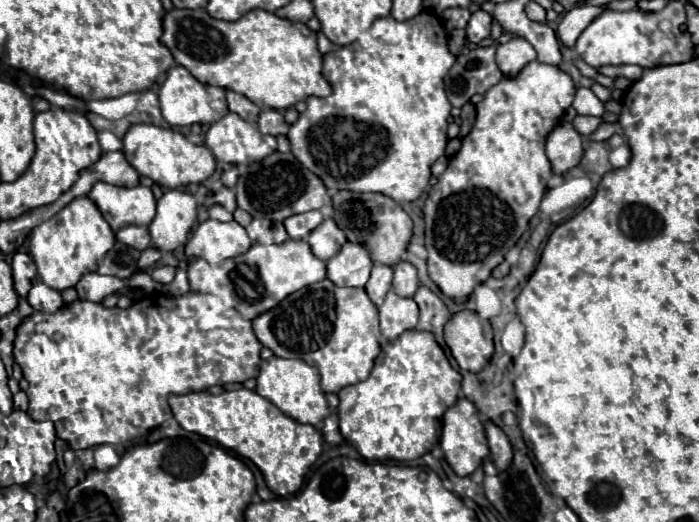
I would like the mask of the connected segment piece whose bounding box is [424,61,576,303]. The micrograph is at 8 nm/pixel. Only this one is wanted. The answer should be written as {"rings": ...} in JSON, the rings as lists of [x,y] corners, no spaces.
{"rings":[[[532,61],[528,63],[516,77],[504,77],[500,83],[496,83],[492,89],[488,89],[484,93],[484,99],[476,105],[476,121],[470,129],[470,133],[462,139],[462,147],[460,151],[450,159],[448,163],[448,169],[438,177],[436,185],[430,189],[428,193],[428,199],[424,203],[424,221],[426,221],[426,249],[428,249],[428,275],[430,279],[440,287],[440,291],[448,297],[452,297],[456,303],[462,303],[468,299],[468,295],[472,293],[474,285],[476,283],[482,283],[490,277],[490,271],[500,265],[504,261],[504,255],[516,245],[516,241],[522,237],[522,233],[526,231],[528,227],[528,221],[536,215],[538,207],[540,207],[540,201],[546,193],[546,185],[548,185],[548,179],[552,177],[552,163],[550,159],[546,157],[546,137],[550,135],[550,131],[558,125],[558,121],[562,119],[562,115],[566,113],[566,109],[572,105],[576,97],[576,87],[574,87],[574,81],[568,73],[564,73],[560,67],[556,65],[546,65],[546,63],[540,63],[540,61]]]}

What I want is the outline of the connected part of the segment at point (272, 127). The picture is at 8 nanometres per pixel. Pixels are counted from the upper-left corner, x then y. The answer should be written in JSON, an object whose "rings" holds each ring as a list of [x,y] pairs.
{"rings":[[[262,109],[258,119],[258,129],[264,135],[286,135],[290,125],[284,121],[284,115],[276,109]]]}

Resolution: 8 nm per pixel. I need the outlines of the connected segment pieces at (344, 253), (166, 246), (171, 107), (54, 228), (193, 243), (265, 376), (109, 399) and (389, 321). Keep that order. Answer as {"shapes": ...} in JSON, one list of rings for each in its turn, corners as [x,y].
{"shapes":[[[[346,241],[336,257],[326,261],[328,267],[328,279],[336,285],[350,285],[350,287],[364,287],[370,271],[372,271],[372,259],[364,245]]],[[[170,189],[158,199],[158,211],[150,223],[152,243],[160,251],[174,251],[188,239],[196,223],[198,199],[186,189]]],[[[174,65],[162,87],[160,87],[160,109],[164,119],[170,125],[192,125],[192,123],[214,123],[226,115],[229,110],[226,102],[226,96],[222,87],[212,87],[208,83],[198,81],[186,67]]],[[[76,197],[70,201],[60,213],[40,223],[30,237],[30,253],[36,261],[40,279],[52,289],[68,289],[74,287],[76,281],[84,273],[92,273],[98,269],[106,251],[112,249],[116,235],[108,221],[104,221],[100,209],[90,197]]],[[[208,219],[196,227],[190,241],[184,247],[186,257],[200,257],[212,265],[220,265],[224,259],[244,255],[252,241],[246,229],[236,221],[222,223]]],[[[270,357],[262,361],[260,373],[256,377],[256,393],[272,401],[282,413],[288,417],[308,423],[308,425],[318,425],[324,421],[330,411],[326,403],[326,395],[320,389],[320,373],[316,367],[300,361],[300,359],[282,359],[282,357]]],[[[186,293],[180,297],[168,297],[168,295],[158,295],[158,299],[154,297],[146,297],[146,299],[138,299],[132,303],[132,307],[128,309],[120,309],[120,307],[104,307],[102,303],[92,303],[92,301],[82,301],[76,299],[64,307],[60,307],[56,313],[38,313],[34,311],[30,317],[26,317],[18,329],[16,329],[16,339],[14,339],[14,361],[20,365],[24,379],[30,383],[26,395],[30,399],[30,407],[28,407],[28,415],[36,421],[46,421],[50,419],[56,425],[56,433],[60,439],[68,441],[72,449],[88,449],[88,447],[98,447],[104,443],[110,445],[118,445],[130,439],[136,439],[140,435],[146,435],[150,429],[154,429],[158,423],[166,421],[172,417],[172,411],[168,407],[168,395],[178,393],[192,393],[192,391],[204,391],[212,385],[226,385],[226,383],[242,383],[250,377],[256,377],[258,373],[258,365],[260,365],[260,341],[256,339],[254,331],[252,331],[252,323],[246,321],[240,313],[236,313],[234,309],[224,307],[214,295],[206,295],[206,293]]],[[[390,291],[380,305],[380,331],[386,339],[396,339],[408,329],[418,325],[416,301],[410,297],[400,297]]]]}

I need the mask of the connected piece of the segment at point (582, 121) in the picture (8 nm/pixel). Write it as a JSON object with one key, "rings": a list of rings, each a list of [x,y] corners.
{"rings":[[[578,115],[578,117],[572,121],[574,129],[576,129],[580,135],[584,135],[584,137],[592,135],[592,133],[598,129],[600,123],[602,123],[602,117],[584,117],[584,115]]]}

